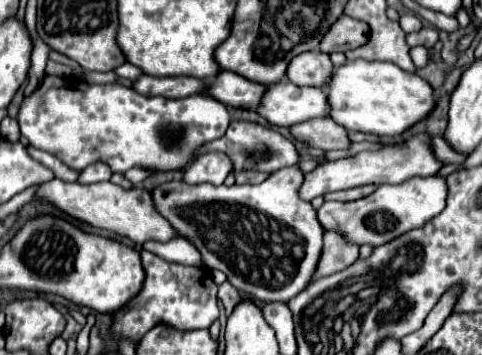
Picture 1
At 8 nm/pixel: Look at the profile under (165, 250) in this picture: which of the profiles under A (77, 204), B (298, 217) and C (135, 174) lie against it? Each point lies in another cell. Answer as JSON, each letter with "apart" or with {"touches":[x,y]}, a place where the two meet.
{"A":{"touches":[160,240]},"B":{"touches":[195,248]},"C":"apart"}

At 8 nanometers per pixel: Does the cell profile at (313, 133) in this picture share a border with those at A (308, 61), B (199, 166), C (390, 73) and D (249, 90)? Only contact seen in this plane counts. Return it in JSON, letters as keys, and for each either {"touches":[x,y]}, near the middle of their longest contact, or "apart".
{"A":"apart","B":"apart","C":{"touches":[339,123]},"D":"apart"}

